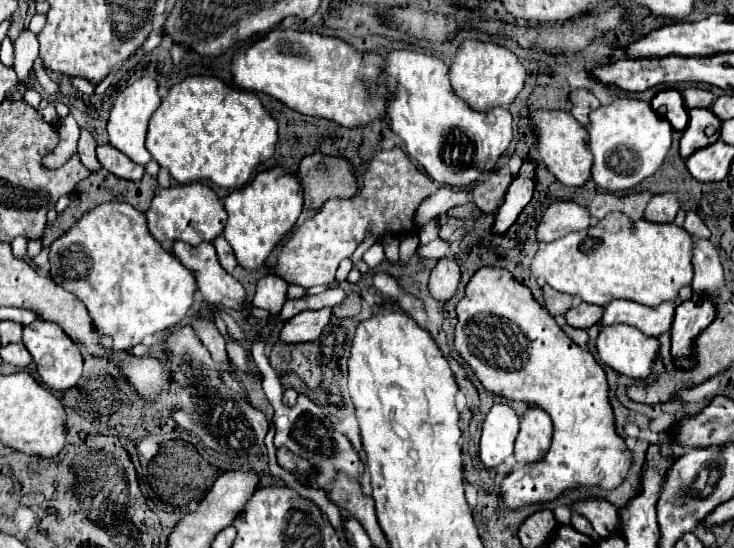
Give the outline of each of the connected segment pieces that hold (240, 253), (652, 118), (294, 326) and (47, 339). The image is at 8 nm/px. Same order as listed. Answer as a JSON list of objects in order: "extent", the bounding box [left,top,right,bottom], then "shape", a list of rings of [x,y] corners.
[{"extent":[224,167,302,269],"shape":[[[282,167],[260,171],[248,185],[232,191],[224,197],[224,209],[228,213],[228,223],[224,227],[224,237],[236,253],[238,263],[244,269],[258,269],[276,243],[294,227],[302,213],[302,185],[298,177],[286,173]]]},{"extent":[588,99,672,191],"shape":[[[616,99],[612,105],[598,107],[592,111],[592,121],[588,127],[590,149],[594,155],[592,181],[608,191],[628,191],[634,189],[642,179],[654,175],[662,165],[670,143],[672,125],[658,117],[650,103],[640,99]]]},{"extent":[280,307,332,343],"shape":[[[328,307],[318,309],[318,311],[302,311],[296,317],[292,317],[290,321],[284,323],[282,331],[280,331],[280,339],[284,343],[308,343],[308,341],[316,341],[324,327],[330,321],[332,311]]]},{"extent":[22,321,82,391],"shape":[[[34,321],[30,325],[24,327],[22,331],[22,343],[28,349],[28,353],[32,355],[38,375],[44,381],[46,387],[56,389],[56,391],[66,391],[70,387],[74,387],[82,375],[82,355],[80,355],[80,347],[62,331],[60,325],[56,323],[48,323],[48,321]]]}]

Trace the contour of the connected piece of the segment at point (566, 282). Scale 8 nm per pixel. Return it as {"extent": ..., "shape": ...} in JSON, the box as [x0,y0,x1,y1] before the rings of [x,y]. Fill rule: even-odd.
{"extent":[530,213,692,307],"shape":[[[610,213],[604,221],[596,221],[584,231],[568,233],[566,237],[540,247],[530,263],[530,273],[542,277],[552,289],[568,295],[578,295],[592,305],[608,305],[614,299],[630,299],[648,307],[656,307],[664,301],[680,301],[678,291],[682,285],[692,283],[692,237],[674,223],[656,225],[646,219],[632,221],[624,213]]]}

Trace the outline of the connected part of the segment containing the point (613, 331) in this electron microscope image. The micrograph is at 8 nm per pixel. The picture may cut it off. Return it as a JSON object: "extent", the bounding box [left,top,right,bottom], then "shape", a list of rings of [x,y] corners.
{"extent":[596,323,660,379],"shape":[[[614,323],[600,327],[596,349],[604,365],[632,379],[644,379],[650,375],[660,343],[632,325]]]}

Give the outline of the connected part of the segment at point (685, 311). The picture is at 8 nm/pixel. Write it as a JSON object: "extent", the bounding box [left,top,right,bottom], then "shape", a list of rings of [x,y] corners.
{"extent":[672,293,716,369],"shape":[[[692,293],[692,299],[682,301],[676,309],[672,325],[672,357],[678,369],[694,365],[692,345],[694,339],[712,323],[716,317],[716,307],[708,295]]]}

